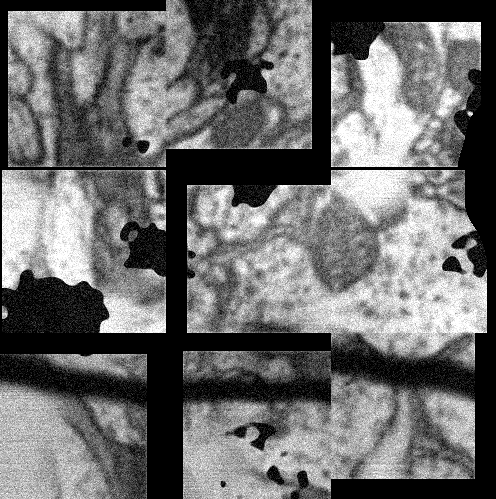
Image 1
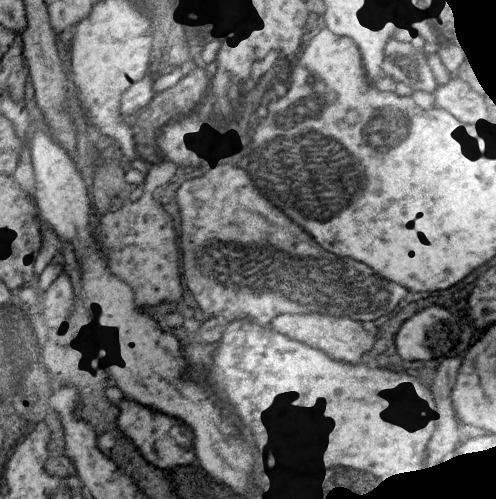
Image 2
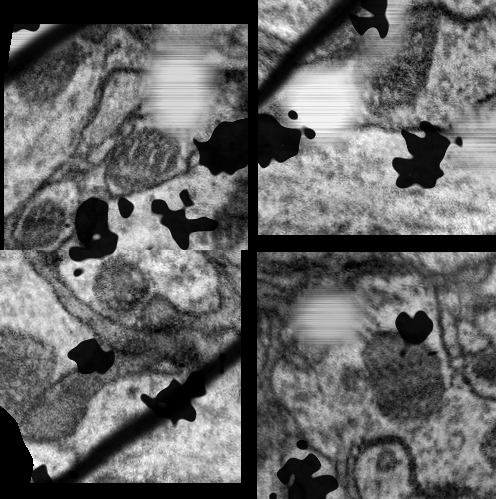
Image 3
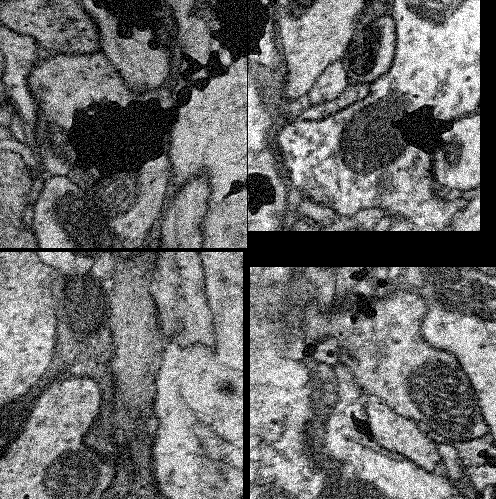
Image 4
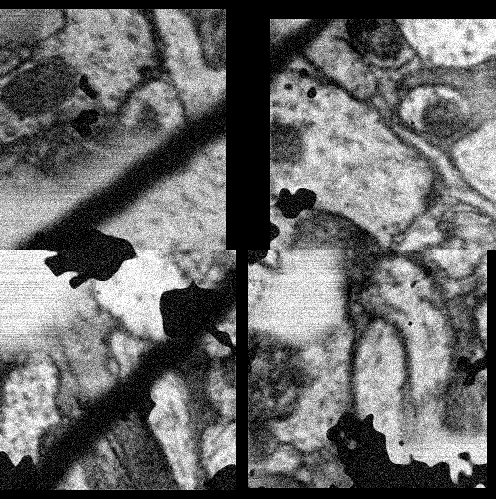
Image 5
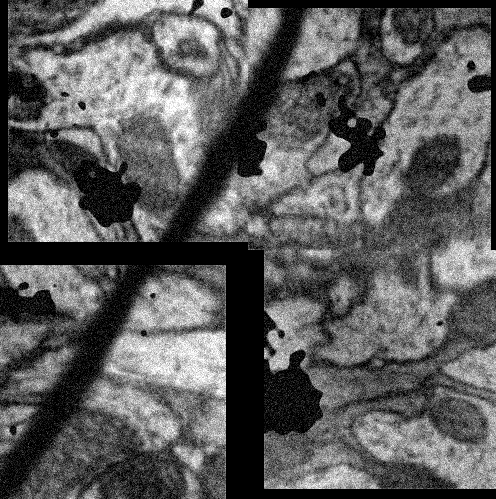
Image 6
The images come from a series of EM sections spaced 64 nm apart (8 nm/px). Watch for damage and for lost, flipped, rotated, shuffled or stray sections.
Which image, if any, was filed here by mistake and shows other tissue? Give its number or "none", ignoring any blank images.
none

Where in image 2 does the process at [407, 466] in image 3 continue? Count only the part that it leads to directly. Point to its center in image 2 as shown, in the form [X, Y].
[423, 199]

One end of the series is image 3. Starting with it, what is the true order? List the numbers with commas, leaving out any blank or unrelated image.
3, 4, 6, 5, 1, 2

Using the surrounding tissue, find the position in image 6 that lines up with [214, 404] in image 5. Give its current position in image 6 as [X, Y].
[452, 201]

